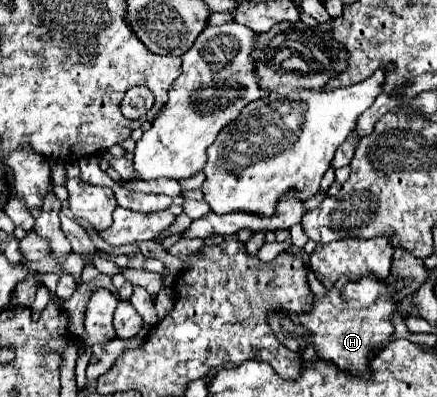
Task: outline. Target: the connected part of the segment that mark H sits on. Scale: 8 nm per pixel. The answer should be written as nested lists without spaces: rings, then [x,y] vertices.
[[[339,278],[335,282],[335,286],[331,290],[327,290],[327,294],[323,298],[317,298],[315,296],[315,304],[313,304],[313,310],[309,314],[289,314],[291,320],[295,324],[301,324],[309,330],[309,338],[307,342],[313,342],[315,344],[315,350],[317,350],[317,356],[323,358],[323,360],[329,360],[333,362],[337,368],[343,368],[343,370],[349,370],[351,374],[355,376],[361,376],[361,378],[367,378],[367,374],[371,372],[369,364],[371,364],[371,358],[375,354],[381,352],[383,348],[383,342],[389,340],[395,332],[395,326],[393,326],[393,314],[399,312],[399,302],[395,302],[393,298],[395,294],[393,292],[387,292],[387,286],[383,282],[377,282],[375,278],[361,278],[359,282],[351,282],[349,278]]]

